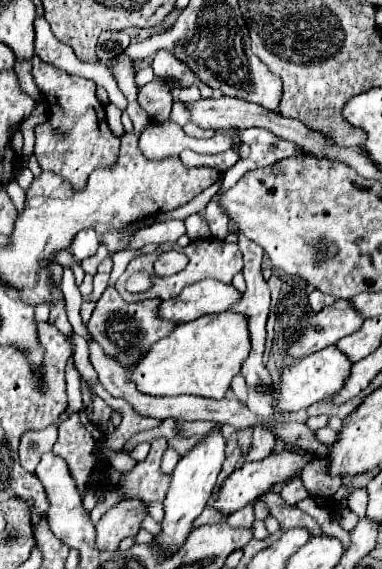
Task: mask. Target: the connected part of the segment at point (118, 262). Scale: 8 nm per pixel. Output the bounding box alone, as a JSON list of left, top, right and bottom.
[109,244,157,286]

